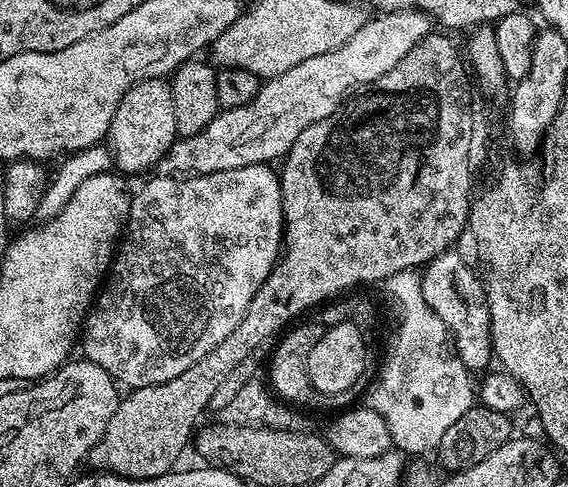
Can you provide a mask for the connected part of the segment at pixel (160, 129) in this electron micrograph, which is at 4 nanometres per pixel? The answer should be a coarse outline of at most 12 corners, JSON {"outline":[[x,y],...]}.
{"outline":[[171,86],[119,101],[105,144],[120,174],[146,174],[176,139]]}

